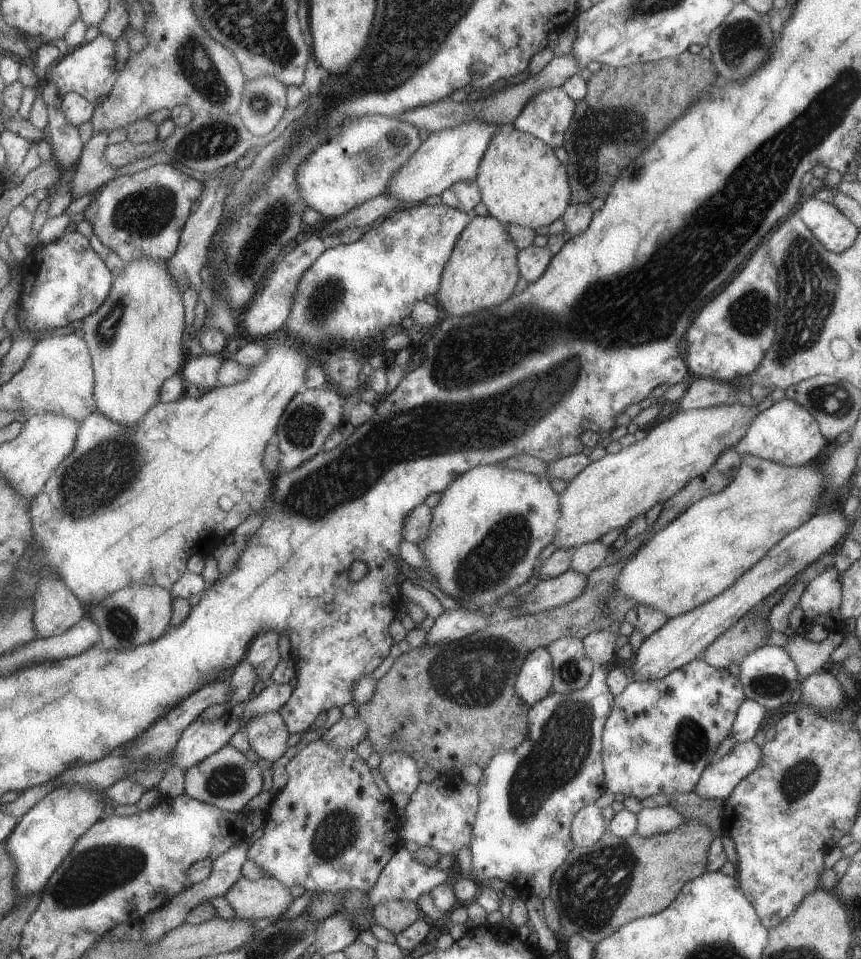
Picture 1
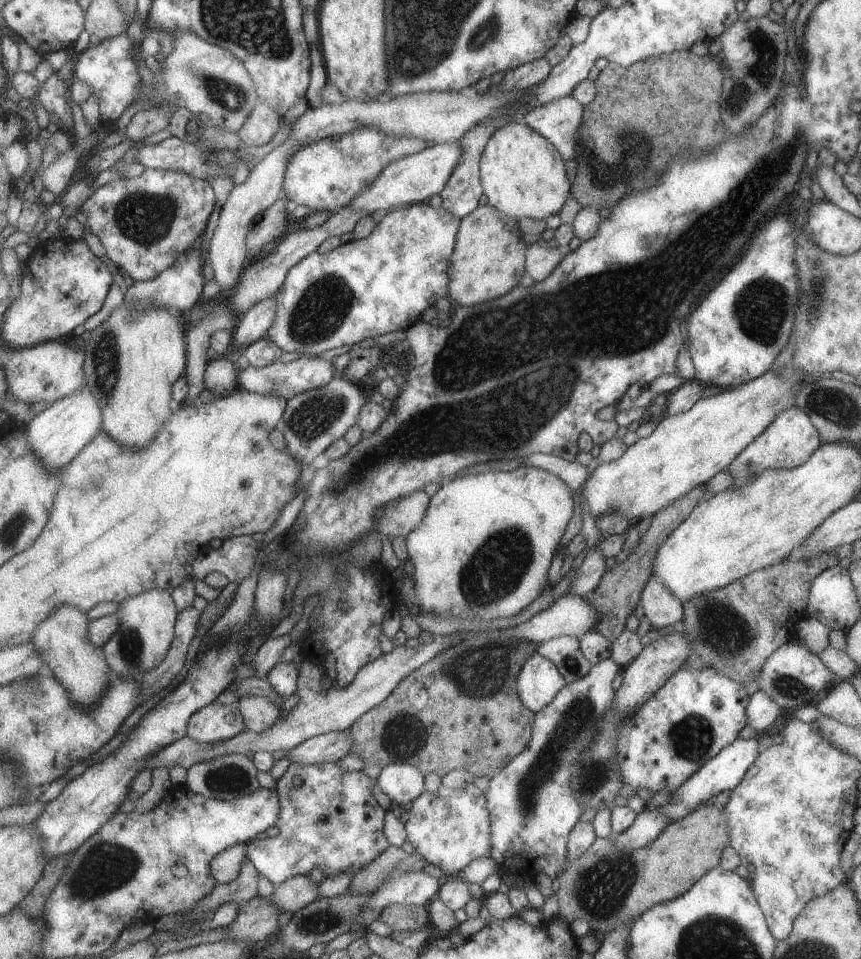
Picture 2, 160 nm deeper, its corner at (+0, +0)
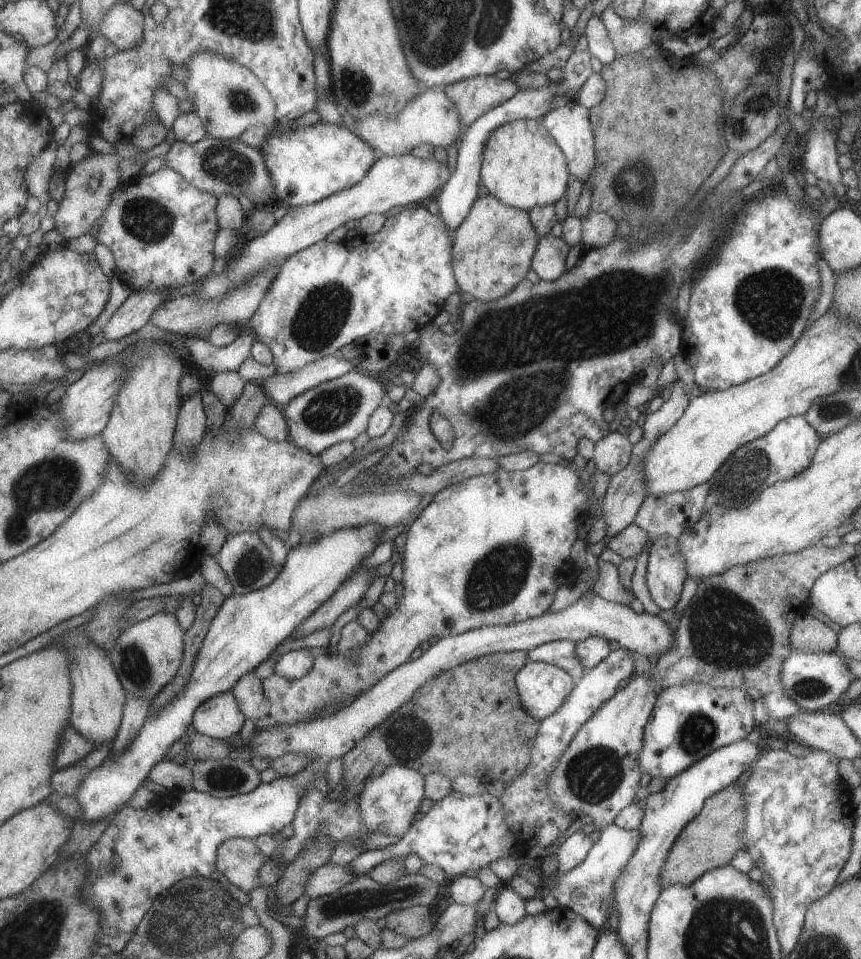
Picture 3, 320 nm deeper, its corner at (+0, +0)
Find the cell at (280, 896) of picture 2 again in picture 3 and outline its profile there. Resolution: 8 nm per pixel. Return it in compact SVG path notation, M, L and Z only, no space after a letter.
M328 862L311 872L311 876L307 878L307 882L303 886L303 896L313 900L325 896L325 894L331 894L341 886L353 882L355 878L355 874L349 872L347 865L339 866L339 864Z

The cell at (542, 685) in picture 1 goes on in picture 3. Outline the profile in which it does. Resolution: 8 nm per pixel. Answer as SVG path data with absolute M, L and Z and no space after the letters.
M528 661L514 680L521 707L537 721L553 714L575 684L567 672L542 661Z

